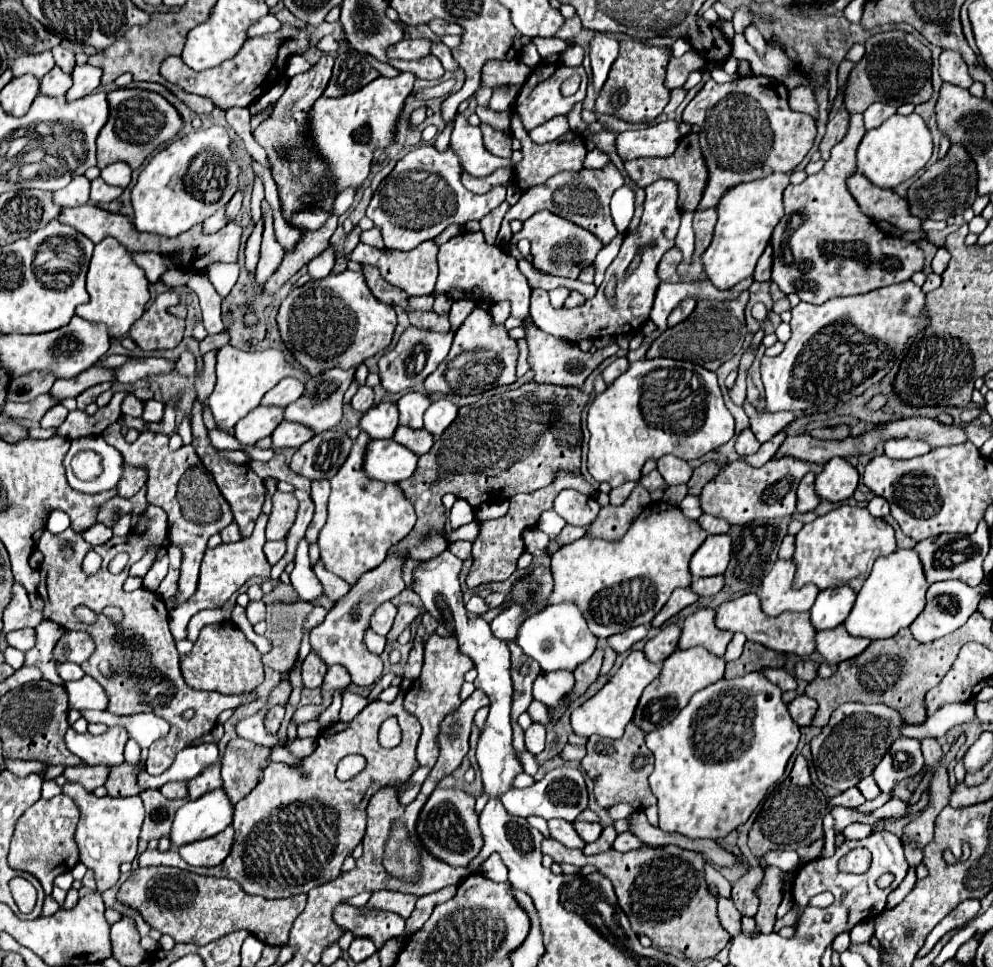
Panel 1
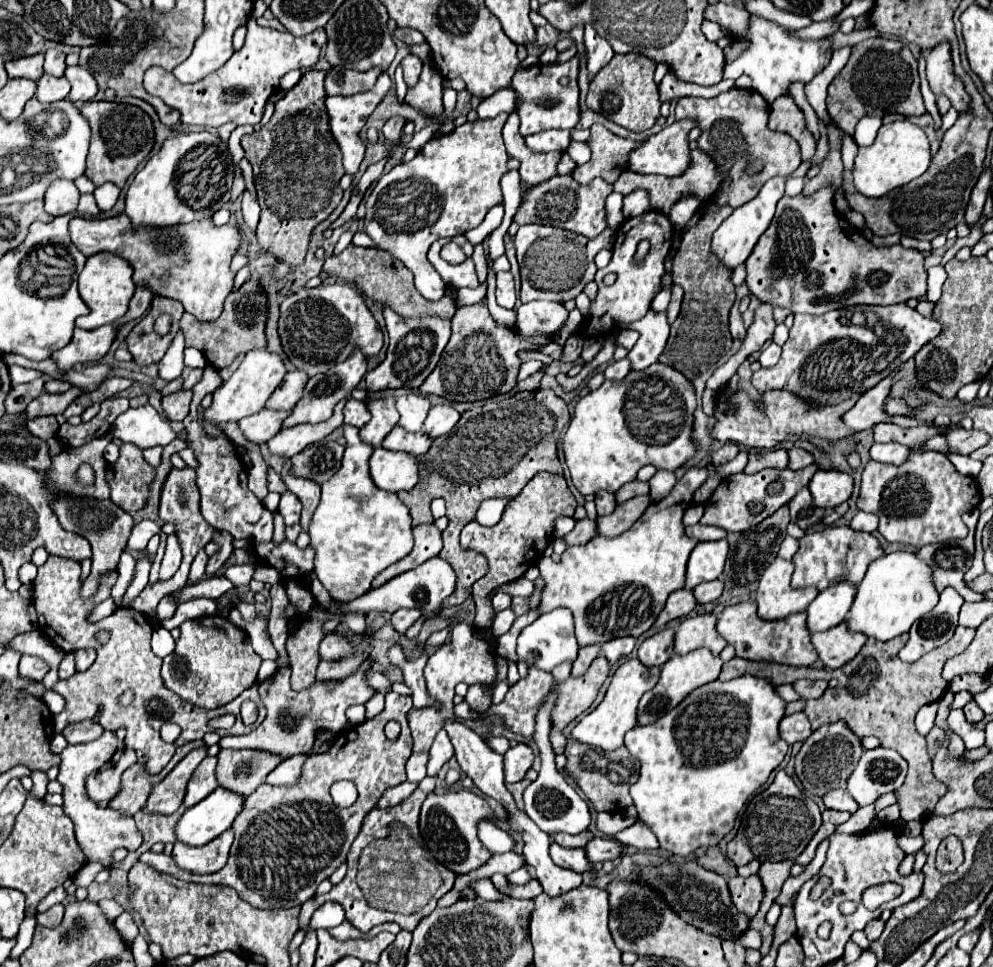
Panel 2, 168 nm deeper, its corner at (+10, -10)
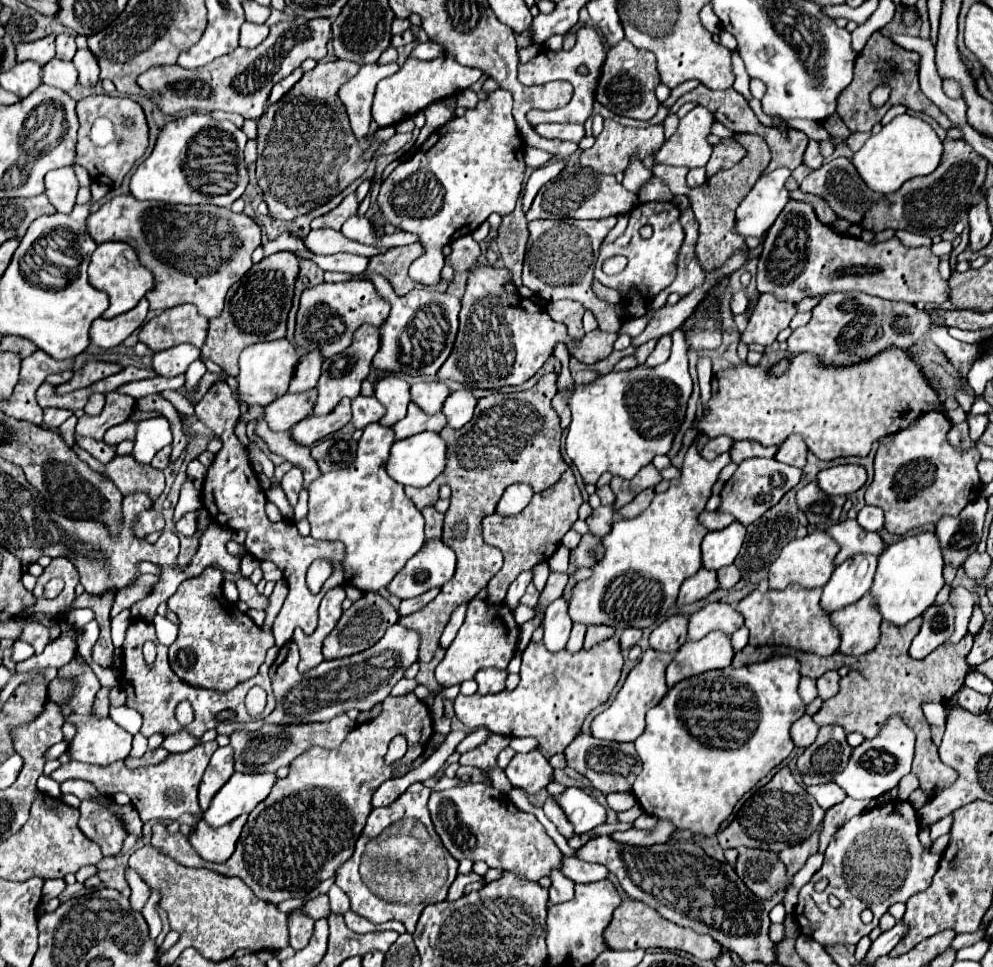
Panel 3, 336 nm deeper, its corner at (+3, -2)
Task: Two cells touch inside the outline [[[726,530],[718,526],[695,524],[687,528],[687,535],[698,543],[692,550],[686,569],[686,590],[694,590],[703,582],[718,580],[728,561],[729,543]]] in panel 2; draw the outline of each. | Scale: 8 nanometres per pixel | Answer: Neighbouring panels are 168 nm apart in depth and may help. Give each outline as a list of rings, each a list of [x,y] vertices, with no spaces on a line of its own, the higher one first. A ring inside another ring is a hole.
[[[700,523],[687,528],[687,535],[695,538],[697,541],[721,540],[727,537],[727,533],[726,530],[718,526],[703,525]]]
[[[726,538],[698,541],[692,550],[686,569],[686,590],[694,590],[703,582],[718,580],[728,561],[729,543]]]

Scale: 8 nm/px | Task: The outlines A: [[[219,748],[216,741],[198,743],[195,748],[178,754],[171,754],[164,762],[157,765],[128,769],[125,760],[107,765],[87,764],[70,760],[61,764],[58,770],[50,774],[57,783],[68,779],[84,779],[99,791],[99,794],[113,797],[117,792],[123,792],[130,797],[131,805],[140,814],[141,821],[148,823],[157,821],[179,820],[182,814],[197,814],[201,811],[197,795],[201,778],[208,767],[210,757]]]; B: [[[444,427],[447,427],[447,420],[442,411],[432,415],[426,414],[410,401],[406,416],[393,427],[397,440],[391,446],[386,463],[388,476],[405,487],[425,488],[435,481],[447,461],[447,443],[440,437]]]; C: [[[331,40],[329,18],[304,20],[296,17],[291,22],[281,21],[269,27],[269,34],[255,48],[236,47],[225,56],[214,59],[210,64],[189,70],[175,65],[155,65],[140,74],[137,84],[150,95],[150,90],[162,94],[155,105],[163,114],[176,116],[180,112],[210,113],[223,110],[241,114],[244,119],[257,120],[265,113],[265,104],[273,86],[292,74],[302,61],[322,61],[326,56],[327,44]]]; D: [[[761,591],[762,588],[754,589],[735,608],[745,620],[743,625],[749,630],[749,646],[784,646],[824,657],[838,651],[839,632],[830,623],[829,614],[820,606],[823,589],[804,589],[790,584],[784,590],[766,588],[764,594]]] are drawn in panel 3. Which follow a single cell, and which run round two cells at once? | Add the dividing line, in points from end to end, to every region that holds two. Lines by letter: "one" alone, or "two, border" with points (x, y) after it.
A: one
B: two, border (439, 434), (433, 431), (422, 431), (402, 439), (397, 439)
C: one
D: one

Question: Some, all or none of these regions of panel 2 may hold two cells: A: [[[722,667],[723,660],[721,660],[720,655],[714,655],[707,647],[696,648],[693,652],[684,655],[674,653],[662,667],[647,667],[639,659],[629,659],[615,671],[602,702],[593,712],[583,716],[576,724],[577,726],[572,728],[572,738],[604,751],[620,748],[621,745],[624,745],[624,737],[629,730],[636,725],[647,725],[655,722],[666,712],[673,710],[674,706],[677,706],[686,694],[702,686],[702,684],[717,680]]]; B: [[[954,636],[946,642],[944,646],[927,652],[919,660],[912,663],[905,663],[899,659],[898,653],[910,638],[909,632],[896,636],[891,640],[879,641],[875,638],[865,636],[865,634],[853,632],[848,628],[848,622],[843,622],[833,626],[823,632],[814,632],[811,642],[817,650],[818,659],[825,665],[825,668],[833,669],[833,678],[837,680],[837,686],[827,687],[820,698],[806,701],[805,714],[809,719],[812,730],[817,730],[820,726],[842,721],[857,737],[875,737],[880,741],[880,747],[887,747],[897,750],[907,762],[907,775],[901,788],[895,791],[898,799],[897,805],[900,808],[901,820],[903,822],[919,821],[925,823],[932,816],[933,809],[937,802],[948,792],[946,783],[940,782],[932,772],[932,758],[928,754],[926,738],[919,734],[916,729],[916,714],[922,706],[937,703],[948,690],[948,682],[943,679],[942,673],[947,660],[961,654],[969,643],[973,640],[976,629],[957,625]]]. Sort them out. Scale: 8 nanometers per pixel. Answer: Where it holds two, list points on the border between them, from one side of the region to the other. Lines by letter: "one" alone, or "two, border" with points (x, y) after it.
A: two, border (662, 667), (656, 684), (640, 698), (637, 704), (636, 719), (638, 724)
B: two, border (868, 637), (850, 660), (833, 669)

